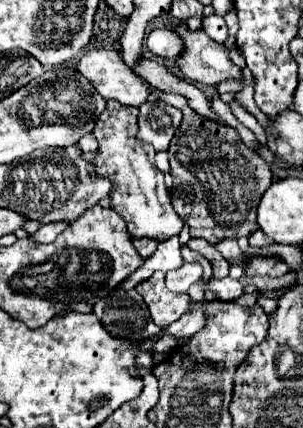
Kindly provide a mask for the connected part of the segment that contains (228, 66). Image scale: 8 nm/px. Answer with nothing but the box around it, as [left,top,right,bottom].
[175,23,241,85]

